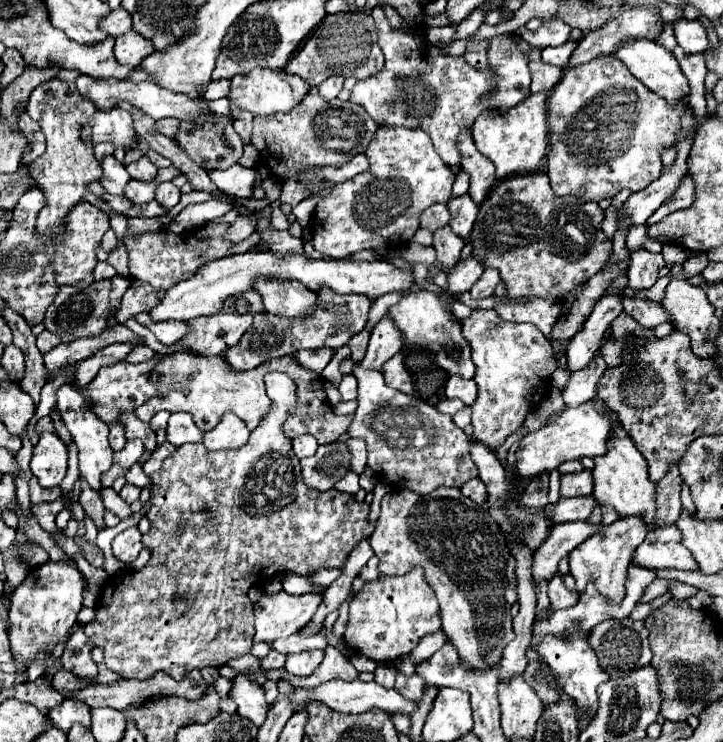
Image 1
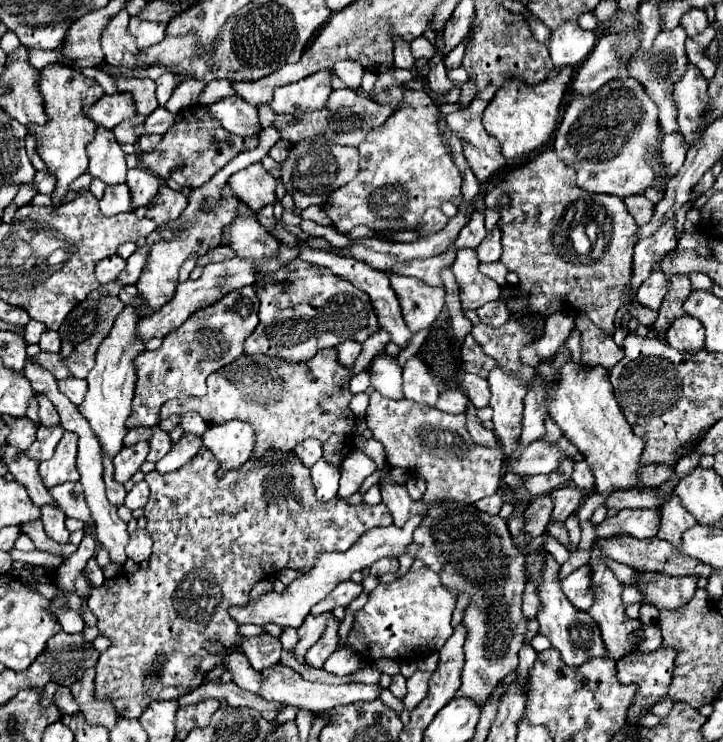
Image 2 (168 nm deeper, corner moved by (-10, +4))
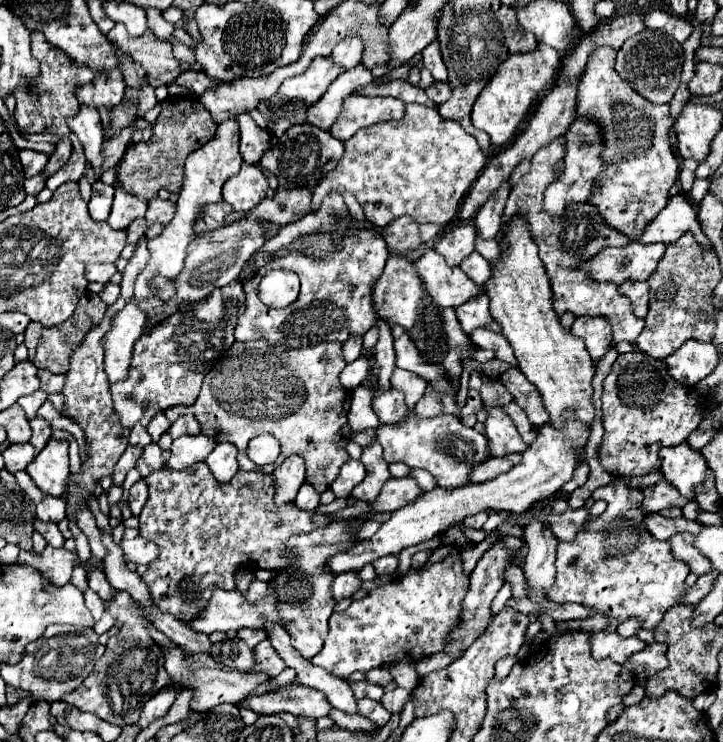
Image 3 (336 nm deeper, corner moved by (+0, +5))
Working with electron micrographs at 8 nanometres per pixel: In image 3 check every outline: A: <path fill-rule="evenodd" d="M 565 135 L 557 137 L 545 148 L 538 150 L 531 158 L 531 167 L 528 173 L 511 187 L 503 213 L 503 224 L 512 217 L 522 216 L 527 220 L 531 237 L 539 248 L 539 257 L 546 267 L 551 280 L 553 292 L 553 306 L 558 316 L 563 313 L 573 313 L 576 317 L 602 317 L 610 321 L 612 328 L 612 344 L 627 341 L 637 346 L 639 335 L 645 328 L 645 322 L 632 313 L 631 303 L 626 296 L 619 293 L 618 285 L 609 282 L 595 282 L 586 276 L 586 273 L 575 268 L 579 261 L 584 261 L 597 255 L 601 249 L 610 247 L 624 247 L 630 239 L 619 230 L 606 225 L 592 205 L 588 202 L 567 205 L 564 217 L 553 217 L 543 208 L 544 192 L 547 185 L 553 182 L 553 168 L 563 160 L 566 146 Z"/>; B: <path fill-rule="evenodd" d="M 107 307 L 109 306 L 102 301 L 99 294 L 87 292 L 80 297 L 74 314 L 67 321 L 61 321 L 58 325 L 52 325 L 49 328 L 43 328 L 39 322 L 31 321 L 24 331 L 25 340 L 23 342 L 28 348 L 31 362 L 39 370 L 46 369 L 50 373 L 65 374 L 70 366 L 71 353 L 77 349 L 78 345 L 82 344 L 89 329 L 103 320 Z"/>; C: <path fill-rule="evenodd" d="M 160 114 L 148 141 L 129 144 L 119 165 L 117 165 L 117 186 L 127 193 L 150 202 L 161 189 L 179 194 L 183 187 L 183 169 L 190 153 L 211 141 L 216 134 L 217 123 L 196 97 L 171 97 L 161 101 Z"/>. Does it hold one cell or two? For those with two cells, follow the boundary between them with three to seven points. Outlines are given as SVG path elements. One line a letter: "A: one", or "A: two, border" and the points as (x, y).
A: one
B: two, border (42, 327), (35, 354), (30, 359)
C: one

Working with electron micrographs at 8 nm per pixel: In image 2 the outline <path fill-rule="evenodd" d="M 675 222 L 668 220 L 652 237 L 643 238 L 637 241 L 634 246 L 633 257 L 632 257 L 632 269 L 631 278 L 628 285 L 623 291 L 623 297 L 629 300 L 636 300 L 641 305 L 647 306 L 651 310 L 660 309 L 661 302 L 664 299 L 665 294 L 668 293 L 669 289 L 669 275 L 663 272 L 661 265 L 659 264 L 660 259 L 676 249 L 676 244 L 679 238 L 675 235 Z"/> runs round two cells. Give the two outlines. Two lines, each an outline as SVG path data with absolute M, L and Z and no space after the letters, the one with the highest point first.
M668 220L652 237L637 241L632 257L631 278L623 291L625 299L636 297L642 282L648 279L660 259L676 249L679 238L675 235L675 222Z
M658 264L650 273L649 278L642 282L636 297L633 299L651 310L658 311L665 294L668 293L668 289L669 275L665 274L661 265Z

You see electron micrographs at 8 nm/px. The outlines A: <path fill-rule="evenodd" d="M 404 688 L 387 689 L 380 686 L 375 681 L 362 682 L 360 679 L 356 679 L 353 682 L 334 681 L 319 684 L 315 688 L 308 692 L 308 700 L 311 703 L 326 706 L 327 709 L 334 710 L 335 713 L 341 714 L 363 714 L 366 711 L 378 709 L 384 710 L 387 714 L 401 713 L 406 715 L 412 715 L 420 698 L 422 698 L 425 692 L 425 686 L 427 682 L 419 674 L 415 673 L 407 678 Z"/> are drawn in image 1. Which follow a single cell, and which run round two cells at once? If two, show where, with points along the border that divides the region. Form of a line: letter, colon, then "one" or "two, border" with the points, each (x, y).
A: two, border (395, 691), (403, 694), (408, 699), (418, 701)

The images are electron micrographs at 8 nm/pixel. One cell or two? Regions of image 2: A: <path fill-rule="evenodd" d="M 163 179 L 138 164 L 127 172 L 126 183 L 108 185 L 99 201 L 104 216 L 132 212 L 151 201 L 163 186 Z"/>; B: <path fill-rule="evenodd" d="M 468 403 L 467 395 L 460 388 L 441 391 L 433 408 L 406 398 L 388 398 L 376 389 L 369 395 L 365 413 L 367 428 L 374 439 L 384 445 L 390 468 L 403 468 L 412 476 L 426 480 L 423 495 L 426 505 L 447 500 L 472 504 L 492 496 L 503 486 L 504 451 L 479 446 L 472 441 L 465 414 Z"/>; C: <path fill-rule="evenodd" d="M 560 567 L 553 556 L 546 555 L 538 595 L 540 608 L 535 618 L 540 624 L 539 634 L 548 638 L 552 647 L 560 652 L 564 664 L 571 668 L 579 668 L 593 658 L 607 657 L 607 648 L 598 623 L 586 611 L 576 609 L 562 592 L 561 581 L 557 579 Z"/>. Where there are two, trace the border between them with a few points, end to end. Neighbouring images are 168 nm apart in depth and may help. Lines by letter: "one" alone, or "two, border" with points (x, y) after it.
A: two, border (125, 183), (131, 194), (131, 205), (134, 209)
B: two, border (435, 406), (437, 409), (448, 413), (464, 413)
C: one

